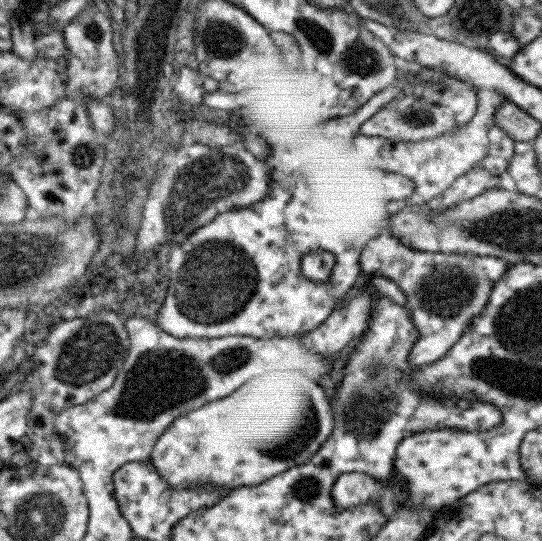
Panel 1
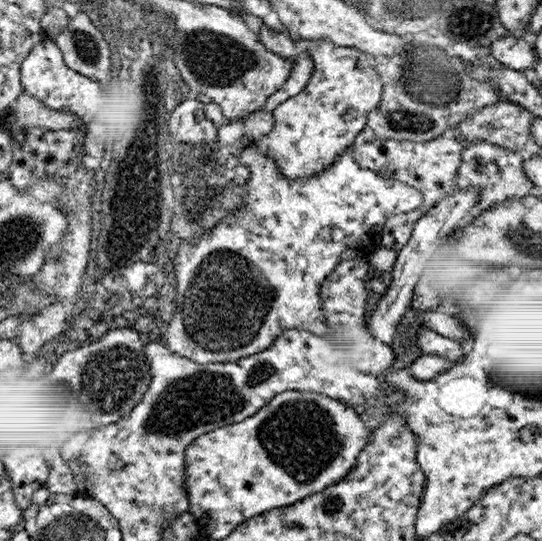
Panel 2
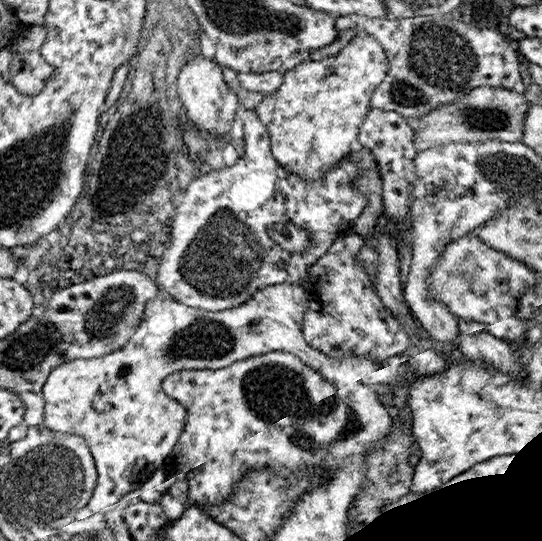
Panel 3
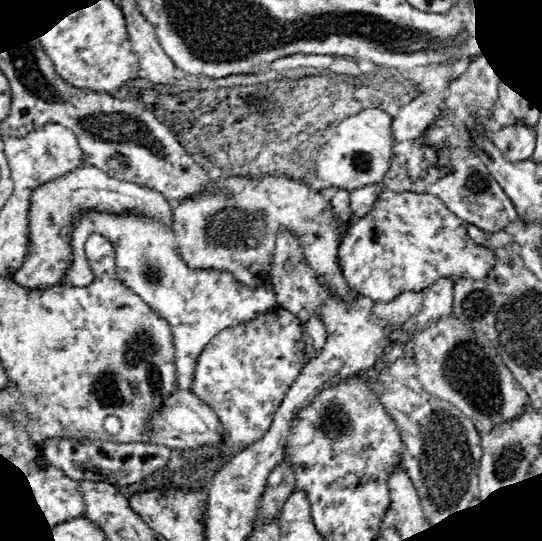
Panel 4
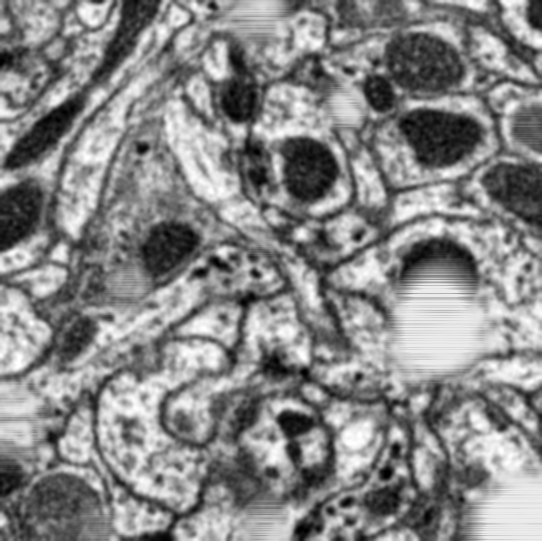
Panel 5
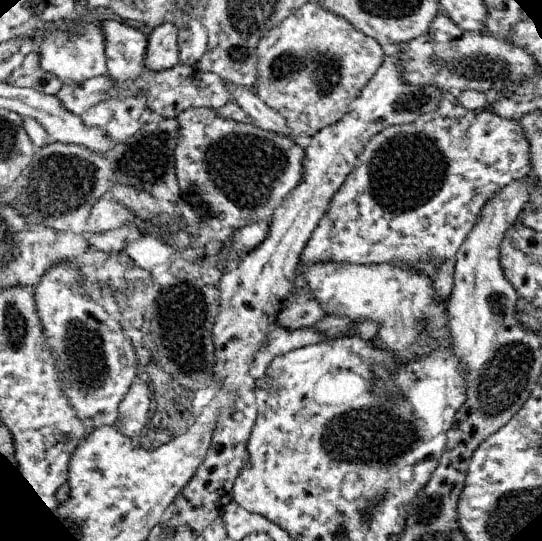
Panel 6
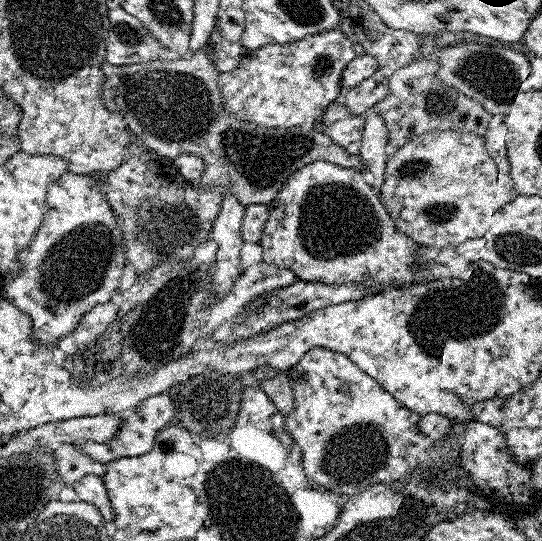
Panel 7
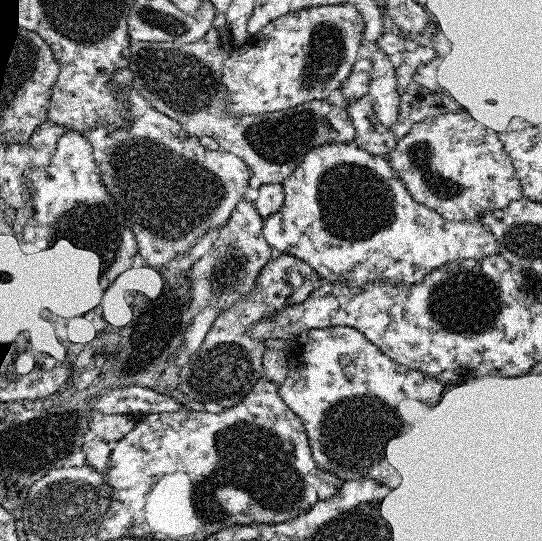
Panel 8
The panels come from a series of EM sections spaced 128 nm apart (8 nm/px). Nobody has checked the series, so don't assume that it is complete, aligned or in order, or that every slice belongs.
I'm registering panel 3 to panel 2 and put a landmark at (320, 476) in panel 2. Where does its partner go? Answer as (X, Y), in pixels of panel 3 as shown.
(314, 435)

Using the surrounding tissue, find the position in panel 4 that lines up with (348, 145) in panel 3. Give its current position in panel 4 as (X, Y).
(405, 285)

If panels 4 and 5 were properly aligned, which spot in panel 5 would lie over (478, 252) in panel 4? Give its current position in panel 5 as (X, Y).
(332, 71)

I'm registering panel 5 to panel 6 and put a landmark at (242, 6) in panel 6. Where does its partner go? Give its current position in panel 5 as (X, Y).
(411, 53)

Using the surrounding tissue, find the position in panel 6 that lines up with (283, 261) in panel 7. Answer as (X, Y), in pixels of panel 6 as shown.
(238, 231)

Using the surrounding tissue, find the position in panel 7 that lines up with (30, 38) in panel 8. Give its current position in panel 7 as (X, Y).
(6, 80)

